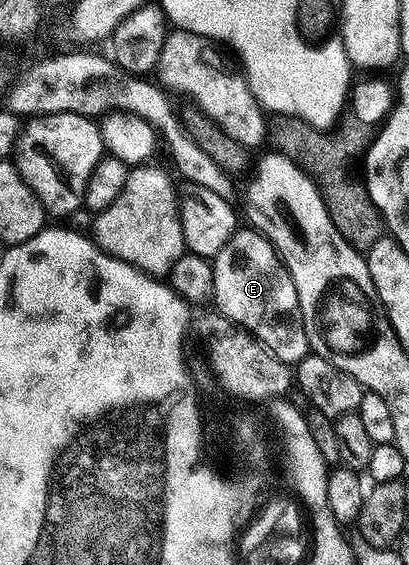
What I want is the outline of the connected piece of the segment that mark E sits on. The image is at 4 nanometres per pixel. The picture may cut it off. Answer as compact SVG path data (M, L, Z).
M229 246L212 261L212 303L217 304L216 311L220 315L252 334L268 352L275 354L275 358L295 366L303 357L310 355L307 334L297 310L295 286L291 282L289 271L277 255L277 249L264 247L245 248L241 256L237 256L233 246Z

